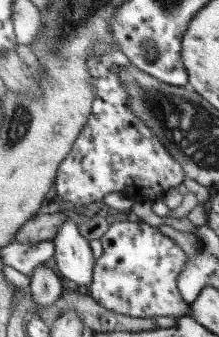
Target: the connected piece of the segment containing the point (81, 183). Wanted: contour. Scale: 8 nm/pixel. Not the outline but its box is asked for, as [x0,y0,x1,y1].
[56,64,185,207]

